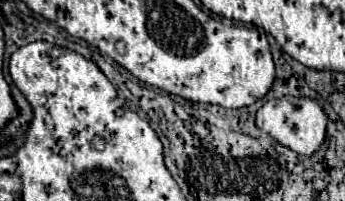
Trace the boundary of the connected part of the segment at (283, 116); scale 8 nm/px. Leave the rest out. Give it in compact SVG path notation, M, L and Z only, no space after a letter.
M281 97L269 99L255 115L255 123L259 129L267 131L281 145L293 149L299 155L313 155L327 137L327 113L321 103L311 97Z

